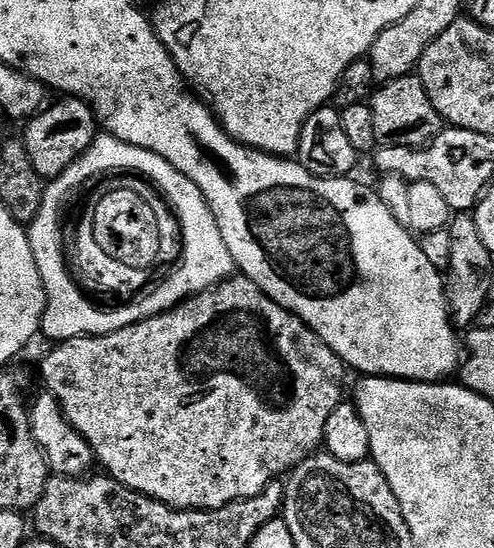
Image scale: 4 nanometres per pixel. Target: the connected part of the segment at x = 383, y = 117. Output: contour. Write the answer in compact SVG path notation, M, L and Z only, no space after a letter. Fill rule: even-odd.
M406 74L402 78L382 82L375 89L368 104L372 108L372 120L375 123L379 147L428 146L444 129L440 112L432 108L432 100L428 100L428 92L424 84L414 74Z

